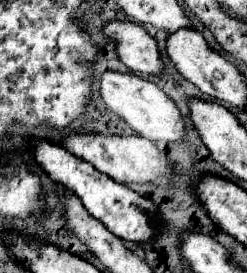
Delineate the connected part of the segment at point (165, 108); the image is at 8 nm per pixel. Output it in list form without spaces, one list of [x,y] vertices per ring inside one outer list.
[[[105,70],[101,74],[101,90],[99,90],[105,106],[123,118],[139,136],[147,140],[163,140],[163,142],[177,142],[183,138],[183,118],[173,100],[165,96],[165,92],[137,74],[123,74]]]

